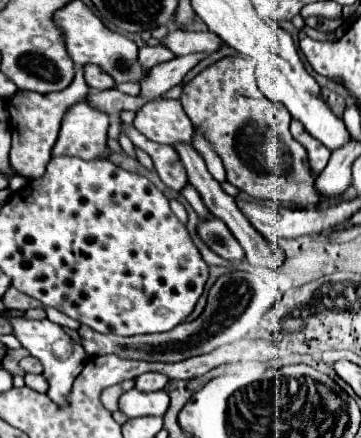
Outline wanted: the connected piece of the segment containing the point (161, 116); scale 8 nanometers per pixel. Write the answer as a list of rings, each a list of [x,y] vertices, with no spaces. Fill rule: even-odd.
[[[150,100],[136,112],[134,128],[148,140],[176,146],[180,142],[192,144],[194,128],[178,100]]]

